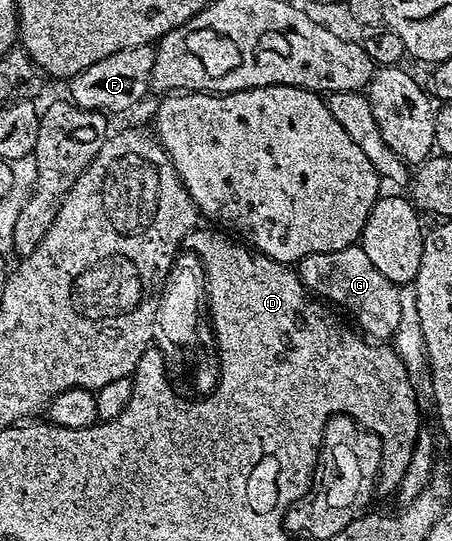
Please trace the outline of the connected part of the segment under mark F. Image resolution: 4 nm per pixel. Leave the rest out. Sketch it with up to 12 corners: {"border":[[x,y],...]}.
{"border":[[155,47],[121,49],[70,80],[85,111],[127,111],[151,87]]}

